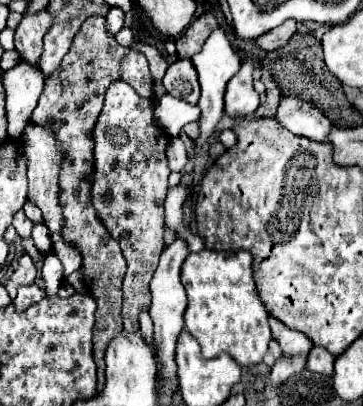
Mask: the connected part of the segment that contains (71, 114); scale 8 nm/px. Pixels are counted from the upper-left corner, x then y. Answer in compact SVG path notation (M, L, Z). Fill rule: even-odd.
M90 16L84 20L82 28L72 40L72 46L68 54L62 58L60 68L46 78L44 92L40 98L40 104L36 106L36 112L32 114L34 124L48 124L58 140L58 146L66 150L66 158L62 162L60 170L60 200L64 210L64 240L72 246L76 246L82 252L82 270L84 270L84 284L88 286L90 294L94 294L98 310L96 310L96 328L94 328L94 362L98 368L98 390L104 388L104 350L108 346L108 340L116 336L116 332L122 330L122 280L126 274L126 260L120 252L120 246L112 236L108 236L108 230L100 224L96 210L92 208L92 202L88 198L90 182L88 176L92 172L92 128L94 120L100 114L104 92L108 86L116 80L124 80L134 90L144 96L152 98L152 74L148 70L148 60L144 54L124 48L116 42L116 38L106 32L102 16Z

